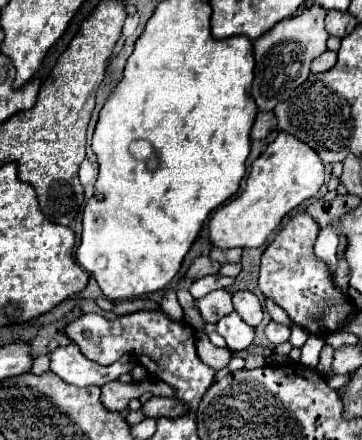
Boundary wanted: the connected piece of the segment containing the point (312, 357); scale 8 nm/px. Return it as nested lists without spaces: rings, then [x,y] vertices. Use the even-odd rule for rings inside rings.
[[[310,335],[308,341],[306,341],[304,347],[302,347],[302,359],[300,359],[300,363],[314,369],[314,367],[318,365],[318,353],[320,353],[320,349],[322,349],[322,343],[324,343],[322,337]]]

